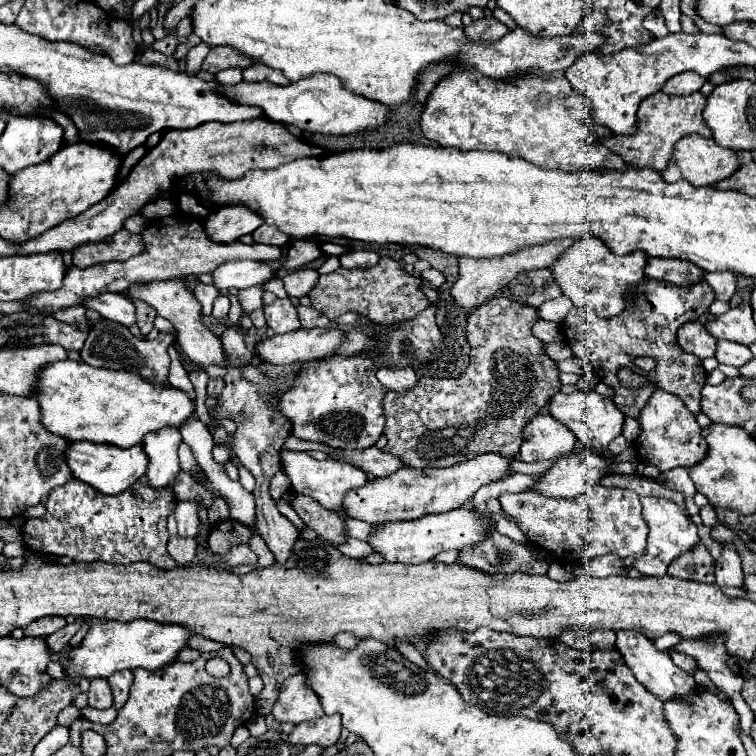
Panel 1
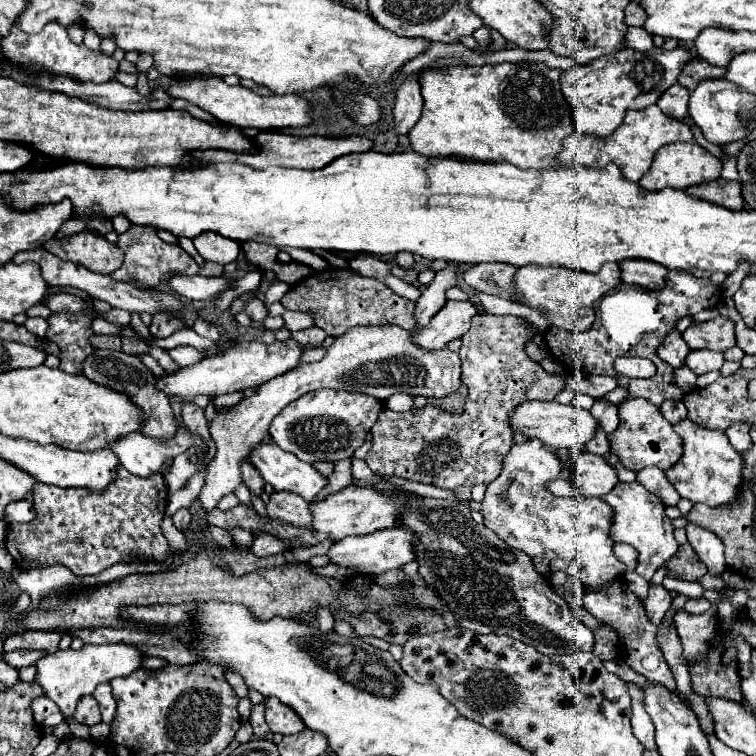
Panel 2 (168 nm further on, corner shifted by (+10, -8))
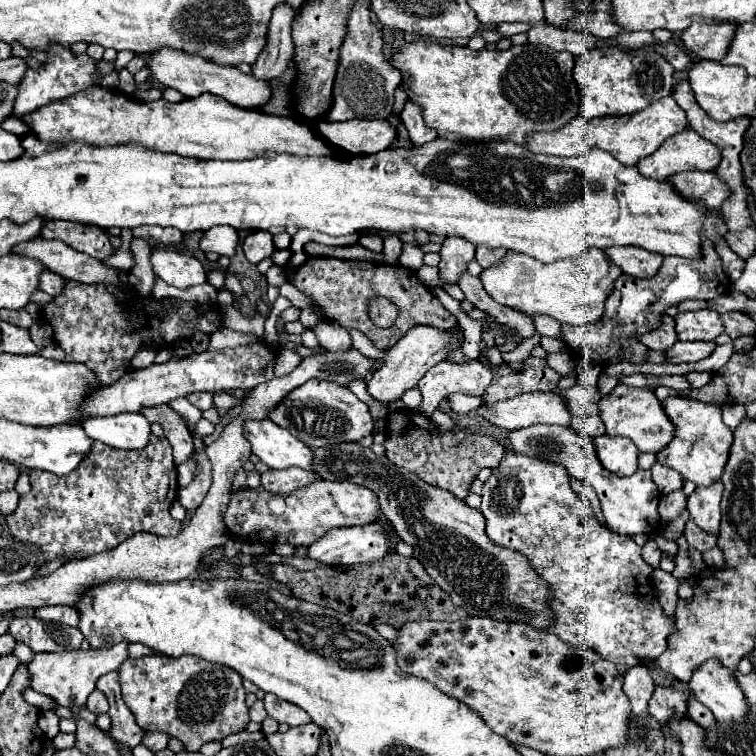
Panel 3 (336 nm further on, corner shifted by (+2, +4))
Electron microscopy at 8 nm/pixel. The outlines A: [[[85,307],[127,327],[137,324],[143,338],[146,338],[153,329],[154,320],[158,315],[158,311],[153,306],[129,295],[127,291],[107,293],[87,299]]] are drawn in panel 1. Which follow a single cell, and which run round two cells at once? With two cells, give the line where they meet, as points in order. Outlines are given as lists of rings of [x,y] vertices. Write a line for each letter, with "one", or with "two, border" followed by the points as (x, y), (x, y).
A: two, border (121, 295), (133, 305), (137, 323)

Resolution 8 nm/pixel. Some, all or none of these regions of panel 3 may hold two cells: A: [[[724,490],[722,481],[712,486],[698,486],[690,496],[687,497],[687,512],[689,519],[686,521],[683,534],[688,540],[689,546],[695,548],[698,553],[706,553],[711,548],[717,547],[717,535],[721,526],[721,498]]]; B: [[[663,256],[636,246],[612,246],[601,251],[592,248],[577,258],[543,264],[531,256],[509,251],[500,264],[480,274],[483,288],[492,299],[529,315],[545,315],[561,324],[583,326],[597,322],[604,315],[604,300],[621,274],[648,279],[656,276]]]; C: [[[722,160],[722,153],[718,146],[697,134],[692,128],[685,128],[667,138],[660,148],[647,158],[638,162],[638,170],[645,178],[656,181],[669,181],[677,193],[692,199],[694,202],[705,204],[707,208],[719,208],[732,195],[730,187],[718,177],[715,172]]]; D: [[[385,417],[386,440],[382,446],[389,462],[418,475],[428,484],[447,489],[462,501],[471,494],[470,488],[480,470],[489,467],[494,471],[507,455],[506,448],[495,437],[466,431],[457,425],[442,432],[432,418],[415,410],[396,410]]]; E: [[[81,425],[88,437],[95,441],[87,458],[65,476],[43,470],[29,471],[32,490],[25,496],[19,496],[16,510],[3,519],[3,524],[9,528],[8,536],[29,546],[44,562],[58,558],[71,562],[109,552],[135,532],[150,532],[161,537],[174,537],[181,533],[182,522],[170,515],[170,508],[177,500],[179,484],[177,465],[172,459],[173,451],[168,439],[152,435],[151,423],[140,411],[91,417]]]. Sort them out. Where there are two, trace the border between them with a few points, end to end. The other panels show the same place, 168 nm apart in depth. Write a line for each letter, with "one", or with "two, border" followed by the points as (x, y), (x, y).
A: two, border (689, 519), (702, 529), (716, 535)
B: two, border (602, 251), (613, 262), (623, 273)
C: two, border (714, 171), (689, 169), (675, 173), (668, 180)
D: one
E: two, border (151, 434), (147, 443), (140, 449), (121, 449), (108, 446), (97, 440), (95, 441)

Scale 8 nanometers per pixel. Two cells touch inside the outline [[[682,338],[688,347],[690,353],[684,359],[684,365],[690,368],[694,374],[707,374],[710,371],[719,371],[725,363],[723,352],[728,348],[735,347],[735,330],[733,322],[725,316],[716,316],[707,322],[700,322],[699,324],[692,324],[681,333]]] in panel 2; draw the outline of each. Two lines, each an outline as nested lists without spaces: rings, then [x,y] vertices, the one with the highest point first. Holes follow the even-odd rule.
[[[721,315],[707,322],[692,324],[681,334],[690,351],[707,349],[724,352],[736,344],[733,322]]]
[[[707,349],[691,350],[684,359],[684,365],[694,374],[707,374],[710,371],[719,371],[724,362],[723,352]]]

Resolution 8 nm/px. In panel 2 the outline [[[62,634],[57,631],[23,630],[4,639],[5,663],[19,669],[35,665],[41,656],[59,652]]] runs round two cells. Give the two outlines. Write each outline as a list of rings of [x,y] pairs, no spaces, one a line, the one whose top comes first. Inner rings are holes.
[[[23,630],[4,639],[3,652],[12,652],[23,649],[24,651],[38,651],[43,654],[54,654],[59,652],[62,634],[57,631]]]
[[[23,649],[14,650],[12,652],[3,652],[5,663],[8,663],[8,665],[13,666],[13,668],[16,669],[35,665],[35,662],[44,655],[43,652],[24,651]]]

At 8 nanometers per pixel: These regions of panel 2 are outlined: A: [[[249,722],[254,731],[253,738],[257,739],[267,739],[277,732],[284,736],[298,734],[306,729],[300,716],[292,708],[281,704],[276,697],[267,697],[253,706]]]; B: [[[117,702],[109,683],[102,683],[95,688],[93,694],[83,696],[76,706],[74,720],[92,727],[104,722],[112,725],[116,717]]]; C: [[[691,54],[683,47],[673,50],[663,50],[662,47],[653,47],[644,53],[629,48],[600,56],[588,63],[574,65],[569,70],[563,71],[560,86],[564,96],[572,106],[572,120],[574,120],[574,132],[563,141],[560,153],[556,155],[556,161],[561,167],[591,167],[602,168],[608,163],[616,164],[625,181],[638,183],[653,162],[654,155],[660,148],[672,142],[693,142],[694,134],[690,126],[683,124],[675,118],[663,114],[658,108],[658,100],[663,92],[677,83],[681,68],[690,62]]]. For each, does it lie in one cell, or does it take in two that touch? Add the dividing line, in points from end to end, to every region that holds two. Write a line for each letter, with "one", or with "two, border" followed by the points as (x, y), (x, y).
A: two, border (264, 700), (264, 719), (270, 733)
B: two, border (90, 695), (98, 705), (102, 721)
C: two, border (656, 105), (628, 110), (622, 121), (605, 135), (574, 130)

